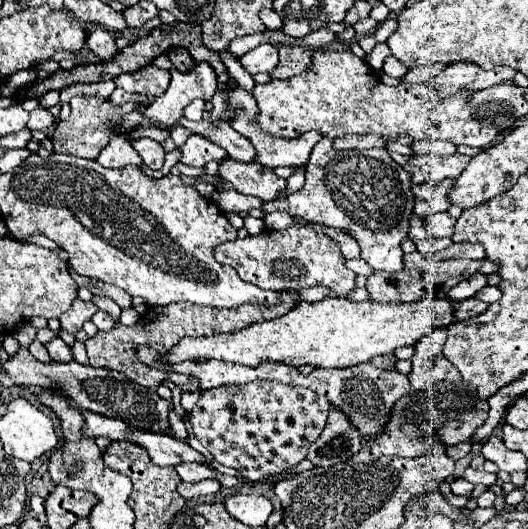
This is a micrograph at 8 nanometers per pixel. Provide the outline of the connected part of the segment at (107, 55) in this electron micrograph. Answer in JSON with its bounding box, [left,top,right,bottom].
[86,26,118,62]

